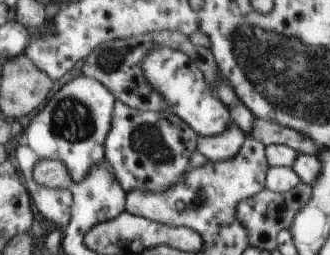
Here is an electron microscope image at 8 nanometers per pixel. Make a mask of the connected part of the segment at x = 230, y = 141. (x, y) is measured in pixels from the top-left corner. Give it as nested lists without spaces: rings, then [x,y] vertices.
[[[232,120],[228,124],[228,128],[220,134],[214,136],[197,136],[195,149],[200,152],[207,161],[220,162],[228,160],[242,146],[244,142],[244,130],[240,130]]]

